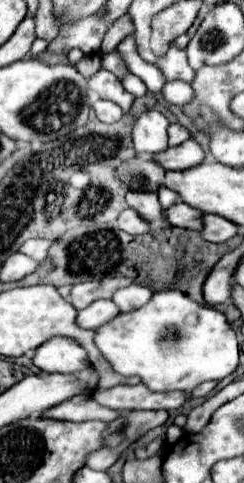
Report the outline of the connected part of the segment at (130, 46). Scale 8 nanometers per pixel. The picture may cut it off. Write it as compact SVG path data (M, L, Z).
M128 36L124 42L120 42L118 50L120 50L120 54L122 54L128 70L130 70L132 74L136 74L136 76L148 86L150 92L160 92L160 90L162 90L162 86L166 84L164 74L162 74L156 66L150 66L146 60L142 60L142 58L138 56L136 44L134 44L134 38L132 38L132 36Z

